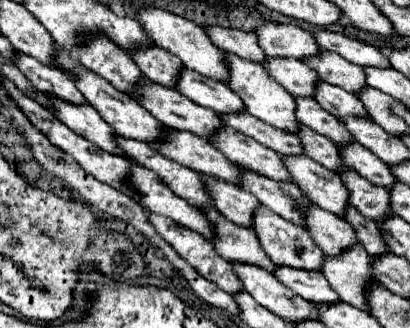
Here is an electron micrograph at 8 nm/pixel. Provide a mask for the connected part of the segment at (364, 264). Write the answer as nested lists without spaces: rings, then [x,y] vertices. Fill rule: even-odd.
[[[353,246],[345,250],[341,256],[327,256],[327,262],[321,272],[333,290],[347,304],[367,312],[367,300],[363,300],[363,288],[367,284],[377,284],[375,276],[371,276],[371,258],[365,248]]]

